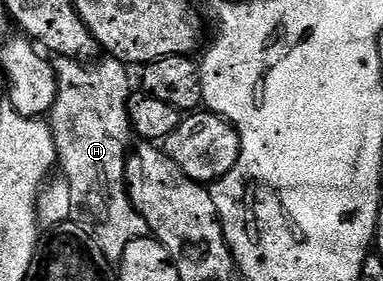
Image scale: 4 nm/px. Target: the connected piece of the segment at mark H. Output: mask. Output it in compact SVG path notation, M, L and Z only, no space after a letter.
M57 57L56 99L50 111L50 125L58 170L70 188L70 222L88 238L106 260L118 264L126 247L134 240L149 237L146 220L134 208L128 197L128 182L124 178L130 145L128 104L133 97L129 67L117 58L103 59L97 70L75 58Z

